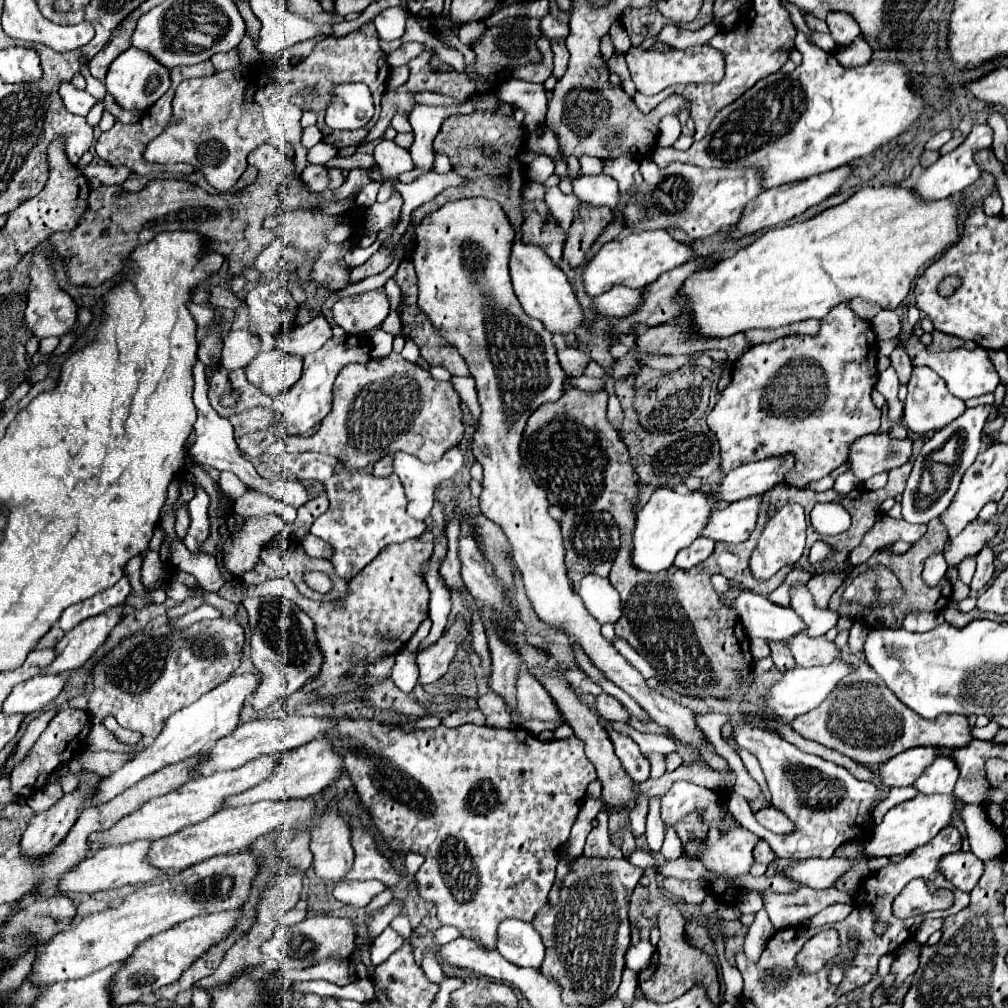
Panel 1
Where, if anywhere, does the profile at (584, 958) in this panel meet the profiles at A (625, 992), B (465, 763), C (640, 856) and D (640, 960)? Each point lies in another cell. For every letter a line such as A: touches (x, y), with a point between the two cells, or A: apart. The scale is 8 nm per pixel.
A: touches (620, 981)
B: touches (538, 910)
C: touches (634, 864)
D: touches (625, 955)

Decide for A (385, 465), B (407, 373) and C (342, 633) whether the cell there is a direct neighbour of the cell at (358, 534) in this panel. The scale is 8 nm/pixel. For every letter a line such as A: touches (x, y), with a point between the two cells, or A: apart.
A: touches (377, 475)
B: touches (355, 470)
C: touches (381, 550)

